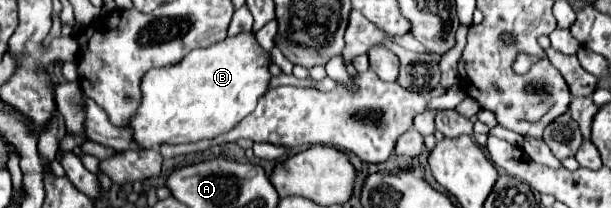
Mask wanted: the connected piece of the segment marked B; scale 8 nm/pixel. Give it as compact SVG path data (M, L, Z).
M243 32L233 38L225 38L209 50L189 52L177 66L165 70L149 70L141 80L141 104L135 114L129 118L127 126L131 130L131 140L141 148L159 148L161 144L189 144L205 138L215 138L223 132L229 132L237 122L251 114L257 106L257 100L267 92L271 74L267 66L271 64L269 52L261 50L255 42L253 32Z

